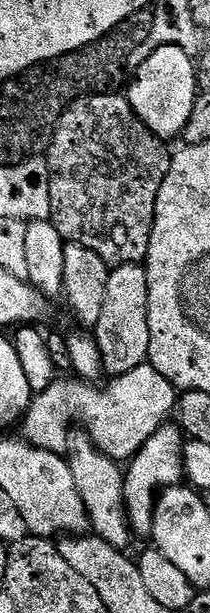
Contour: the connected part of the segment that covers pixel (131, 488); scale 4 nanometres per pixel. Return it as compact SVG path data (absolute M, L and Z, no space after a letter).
M165 424L150 437L142 449L134 455L124 474L126 487L124 500L126 501L126 518L130 522L130 529L135 535L149 535L154 523L154 504L156 495L163 488L179 485L184 478L182 452L184 449L184 434L177 425Z

